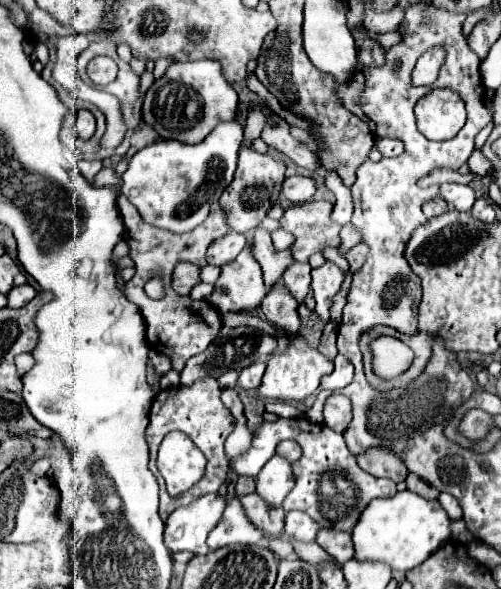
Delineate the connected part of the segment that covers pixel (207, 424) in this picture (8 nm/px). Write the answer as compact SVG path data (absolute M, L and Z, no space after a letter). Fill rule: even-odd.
M205 377L195 381L191 387L171 387L171 389L163 389L157 393L153 405L151 405L151 413L149 413L149 425L147 425L147 445L149 445L149 469L157 477L159 482L159 517L165 521L177 507L187 505L207 493L217 493L217 489L223 485L223 481L227 479L227 471L229 471L229 457L225 453L225 439L227 435L233 431L235 427L235 419L231 415L231 411L223 405L221 401L221 387L213 377ZM171 431L181 431L185 433L207 457L207 475L201 477L201 481L197 481L197 485L193 485L187 493L179 495L179 497L171 497L165 491L165 481L158 472L157 449L161 439L171 433Z

